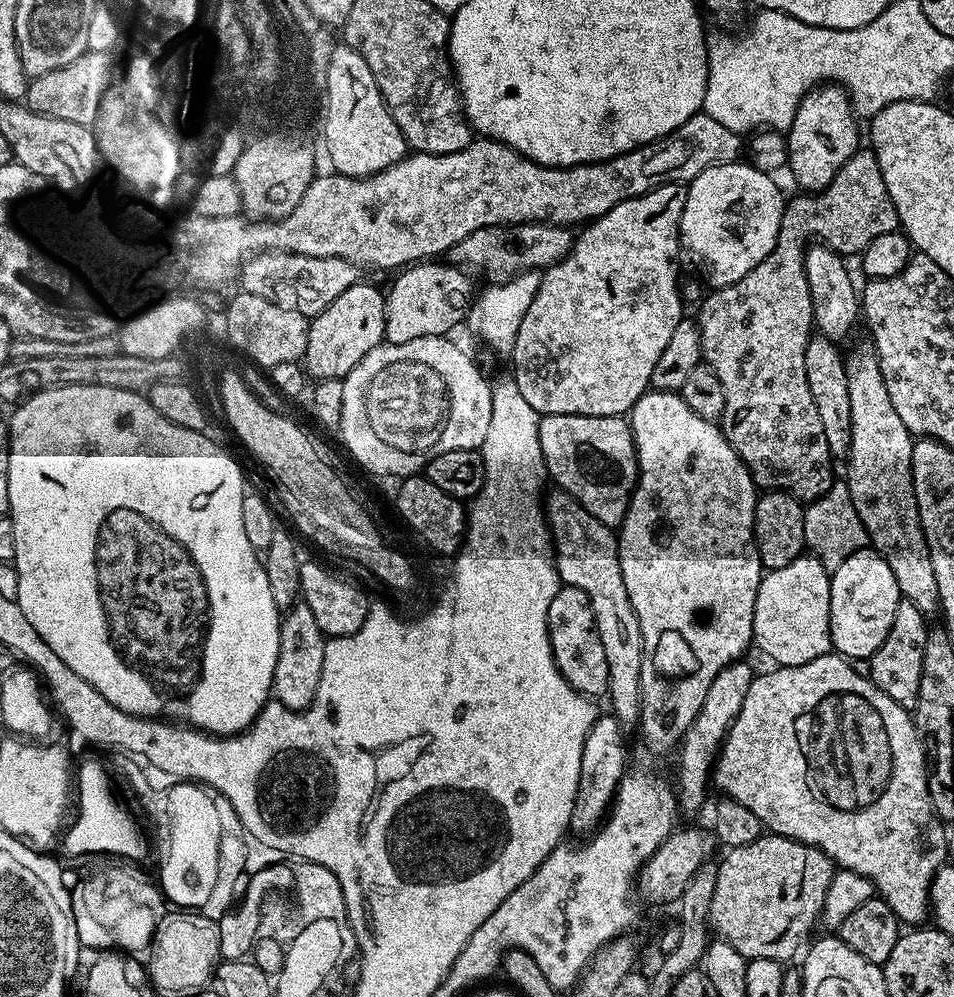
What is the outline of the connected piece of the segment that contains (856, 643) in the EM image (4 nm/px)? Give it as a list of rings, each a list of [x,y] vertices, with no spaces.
[[[875,550],[850,554],[830,572],[829,630],[832,648],[849,661],[867,662],[886,642],[890,626],[894,626],[894,610],[901,602],[900,587],[886,562]]]

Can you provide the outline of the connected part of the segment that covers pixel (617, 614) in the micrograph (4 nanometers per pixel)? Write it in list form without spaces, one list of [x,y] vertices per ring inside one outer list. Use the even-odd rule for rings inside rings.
[[[552,490],[549,496],[547,493],[544,515],[561,585],[578,586],[578,590],[586,590],[586,598],[590,598],[598,638],[602,638],[602,647],[606,649],[606,667],[610,669],[606,696],[612,699],[611,715],[621,725],[635,725],[640,714],[640,671],[644,647],[638,614],[634,614],[630,594],[626,594],[626,582],[622,582],[617,533],[598,522],[598,518],[594,518],[594,514],[590,514],[590,510],[583,508],[568,492]]]

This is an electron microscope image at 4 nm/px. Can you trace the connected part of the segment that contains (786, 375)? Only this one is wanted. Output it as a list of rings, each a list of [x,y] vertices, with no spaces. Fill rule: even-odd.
[[[868,146],[861,147],[860,151],[852,155],[850,162],[846,162],[846,166],[842,166],[842,170],[838,170],[838,174],[834,174],[834,182],[830,182],[830,186],[826,186],[823,192],[817,192],[815,195],[796,195],[800,196],[794,197],[793,200],[791,197],[785,203],[784,213],[780,219],[778,238],[774,242],[774,250],[770,250],[770,254],[766,254],[766,258],[762,258],[762,262],[758,262],[758,266],[754,266],[754,270],[750,270],[750,274],[738,278],[738,282],[734,282],[730,286],[711,289],[707,293],[709,296],[700,304],[698,323],[702,338],[703,363],[711,366],[714,374],[718,374],[718,378],[722,382],[722,390],[726,390],[726,410],[721,414],[718,421],[720,431],[730,442],[730,446],[740,455],[740,461],[752,475],[752,481],[756,484],[757,489],[786,492],[801,502],[811,502],[817,500],[822,494],[826,494],[826,490],[830,490],[830,486],[834,483],[834,476],[832,476],[834,458],[830,454],[830,446],[826,446],[826,434],[822,430],[822,418],[818,415],[818,406],[814,406],[814,398],[810,395],[810,382],[806,382],[806,342],[814,334],[814,321],[808,283],[806,282],[804,250],[810,242],[822,238],[823,244],[834,249],[835,252],[859,254],[863,252],[866,246],[870,246],[870,242],[874,242],[874,238],[897,231],[900,228],[900,219],[896,213],[894,202],[890,198],[890,190],[886,190],[886,178],[882,178],[882,166],[878,166],[878,158]]]

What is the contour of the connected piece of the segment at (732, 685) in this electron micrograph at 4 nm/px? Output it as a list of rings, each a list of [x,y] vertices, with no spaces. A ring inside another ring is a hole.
[[[737,662],[726,666],[718,674],[718,678],[714,678],[714,682],[710,682],[710,690],[706,690],[706,698],[702,702],[702,706],[698,710],[698,714],[694,718],[694,722],[686,730],[686,734],[681,738],[676,756],[676,784],[674,780],[674,791],[681,809],[684,808],[688,812],[696,812],[704,804],[704,791],[707,790],[708,784],[710,788],[710,773],[713,771],[716,763],[716,757],[720,751],[720,745],[724,743],[724,736],[728,733],[728,728],[732,725],[732,720],[738,714],[738,710],[742,710],[742,702],[746,702],[746,690],[750,690],[750,682],[754,678],[754,671],[745,662]]]

